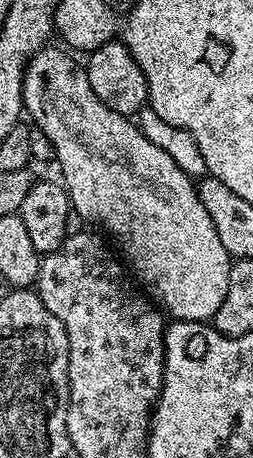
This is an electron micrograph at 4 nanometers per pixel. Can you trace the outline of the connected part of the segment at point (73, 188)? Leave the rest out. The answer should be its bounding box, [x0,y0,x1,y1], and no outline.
[24,58,234,320]

